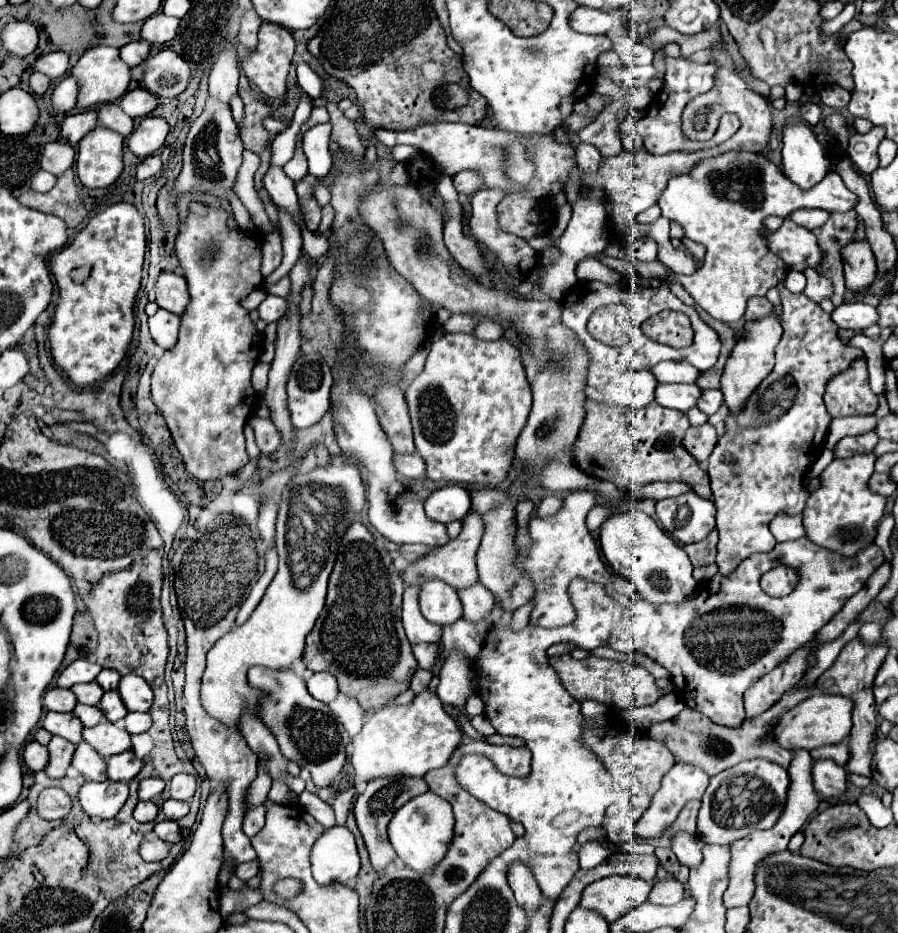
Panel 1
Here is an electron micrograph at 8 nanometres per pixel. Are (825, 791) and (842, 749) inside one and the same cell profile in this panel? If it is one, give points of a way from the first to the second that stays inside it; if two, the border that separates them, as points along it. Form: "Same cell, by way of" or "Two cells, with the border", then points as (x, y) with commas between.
Two cells, with the border (813, 760), (831, 759), (839, 765), (839, 768), (845, 768)

